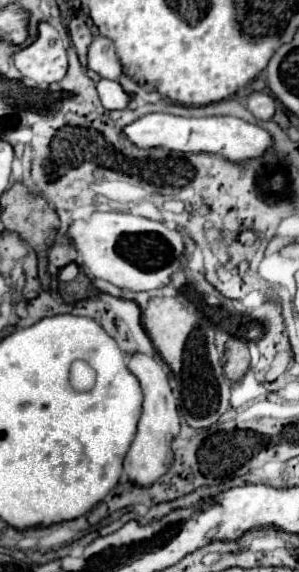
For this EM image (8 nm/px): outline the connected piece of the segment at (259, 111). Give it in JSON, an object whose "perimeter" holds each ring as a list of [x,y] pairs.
{"perimeter":[[[250,93],[244,101],[244,105],[252,111],[252,115],[256,119],[270,119],[274,115],[274,99],[268,95],[268,93]]]}

